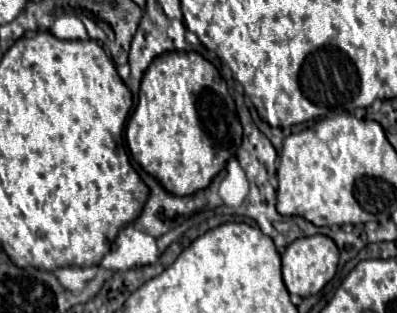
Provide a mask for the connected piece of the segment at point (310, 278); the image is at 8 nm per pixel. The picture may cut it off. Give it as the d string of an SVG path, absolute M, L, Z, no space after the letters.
M325 235L295 239L283 253L283 283L291 295L311 297L315 293L319 293L333 279L337 261L339 261L339 249L333 243L333 239L329 239Z

